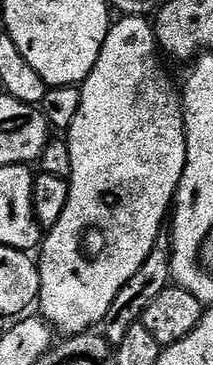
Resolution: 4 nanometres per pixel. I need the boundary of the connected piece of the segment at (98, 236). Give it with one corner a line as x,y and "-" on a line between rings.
120,16
105,35
101,55
97,55
93,71
79,89
81,107
77,107
77,119
65,130
71,160
69,199
61,219
46,230
37,253
37,309
52,330
83,333
90,325
98,326
113,299
117,299
117,291
133,279
137,267
145,263
145,255
153,251
159,230
168,220
185,171
187,136
180,94
176,86
171,86
159,57
161,50
152,22
147,17

